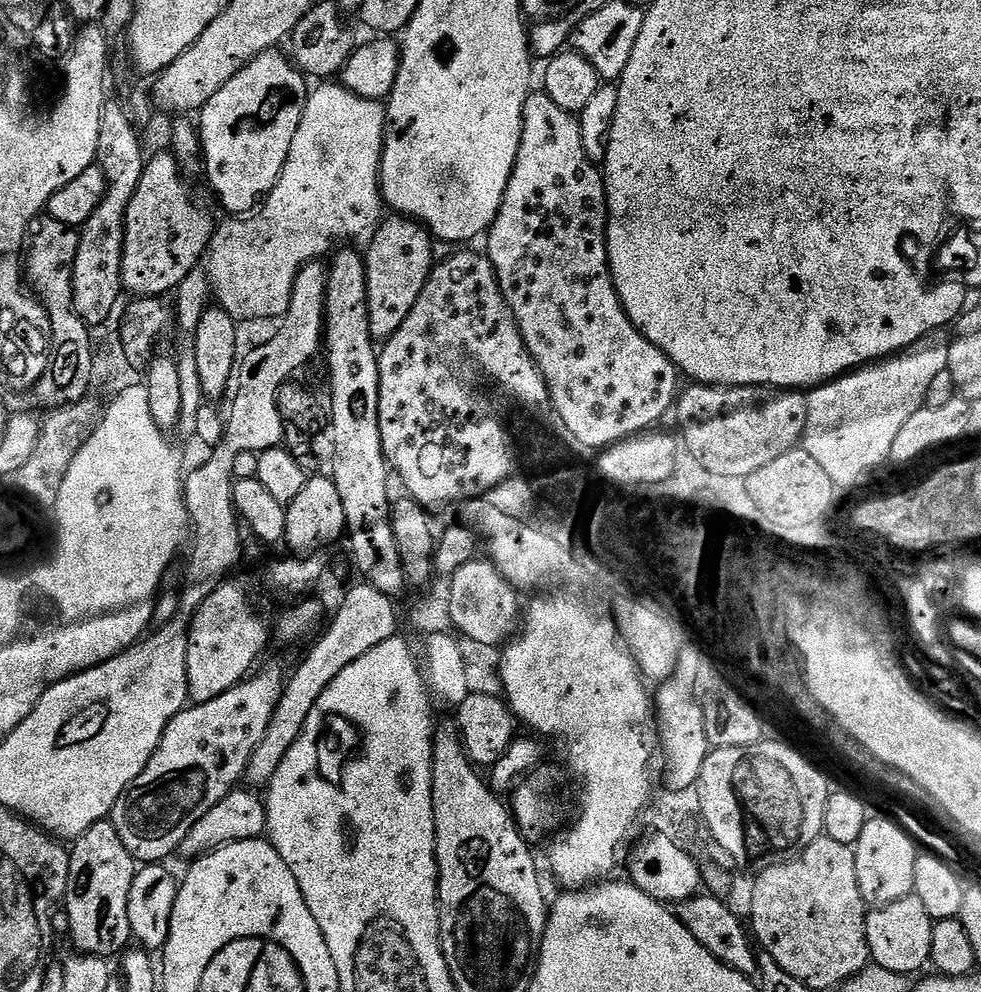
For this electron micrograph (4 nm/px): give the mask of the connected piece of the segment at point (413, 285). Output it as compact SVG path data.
M392 214L371 233L371 240L372 245L364 256L368 317L373 341L383 342L400 329L402 322L406 322L414 302L418 302L418 294L422 294L426 286L428 275L434 267L434 237L419 220L409 220L407 216Z

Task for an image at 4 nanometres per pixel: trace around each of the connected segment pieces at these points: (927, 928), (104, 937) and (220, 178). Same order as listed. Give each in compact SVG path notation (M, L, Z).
M914 894L881 908L872 908L866 918L866 942L871 963L882 966L882 970L894 970L903 976L916 974L923 964L927 965L930 961L930 934L933 923L926 906L922 906L922 902Z
M111 822L95 824L71 845L70 874L64 891L62 909L64 908L65 914L68 915L68 932L76 943L77 953L112 958L115 952L123 953L129 947L132 931L128 903L130 902L130 886L134 882L137 871L137 860L128 853L126 846L122 846L122 838L118 838L118 832L114 830Z
M273 50L263 52L258 58L251 60L200 109L198 131L202 168L205 173L208 171L208 184L216 191L221 206L228 214L240 218L245 214L255 213L264 197L270 194L270 190L274 190L282 174L282 166L286 166L286 154L290 154L290 142L294 142L298 122L302 122L309 91L310 84L304 73L285 53L283 56L280 50Z

